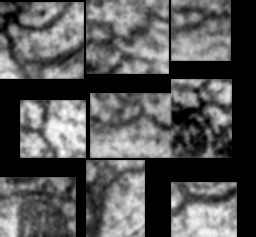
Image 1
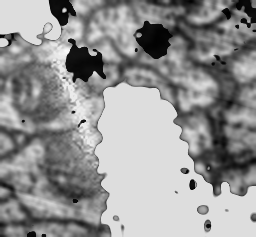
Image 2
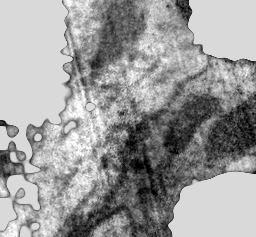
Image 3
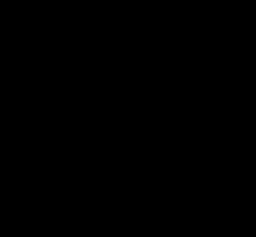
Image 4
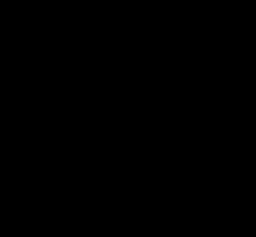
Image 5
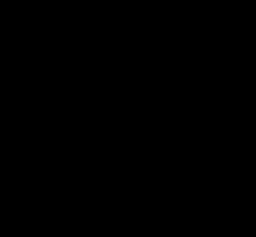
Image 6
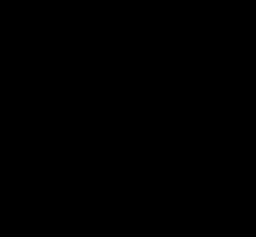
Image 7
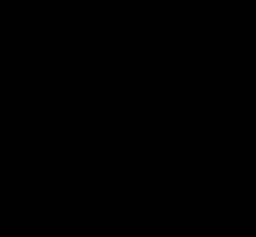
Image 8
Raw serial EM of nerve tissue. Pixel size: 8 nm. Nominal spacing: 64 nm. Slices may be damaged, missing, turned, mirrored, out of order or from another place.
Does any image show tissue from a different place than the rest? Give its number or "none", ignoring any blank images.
3

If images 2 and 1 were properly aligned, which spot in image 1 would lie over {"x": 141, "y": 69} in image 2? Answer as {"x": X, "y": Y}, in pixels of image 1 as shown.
{"x": 141, "y": 58}

